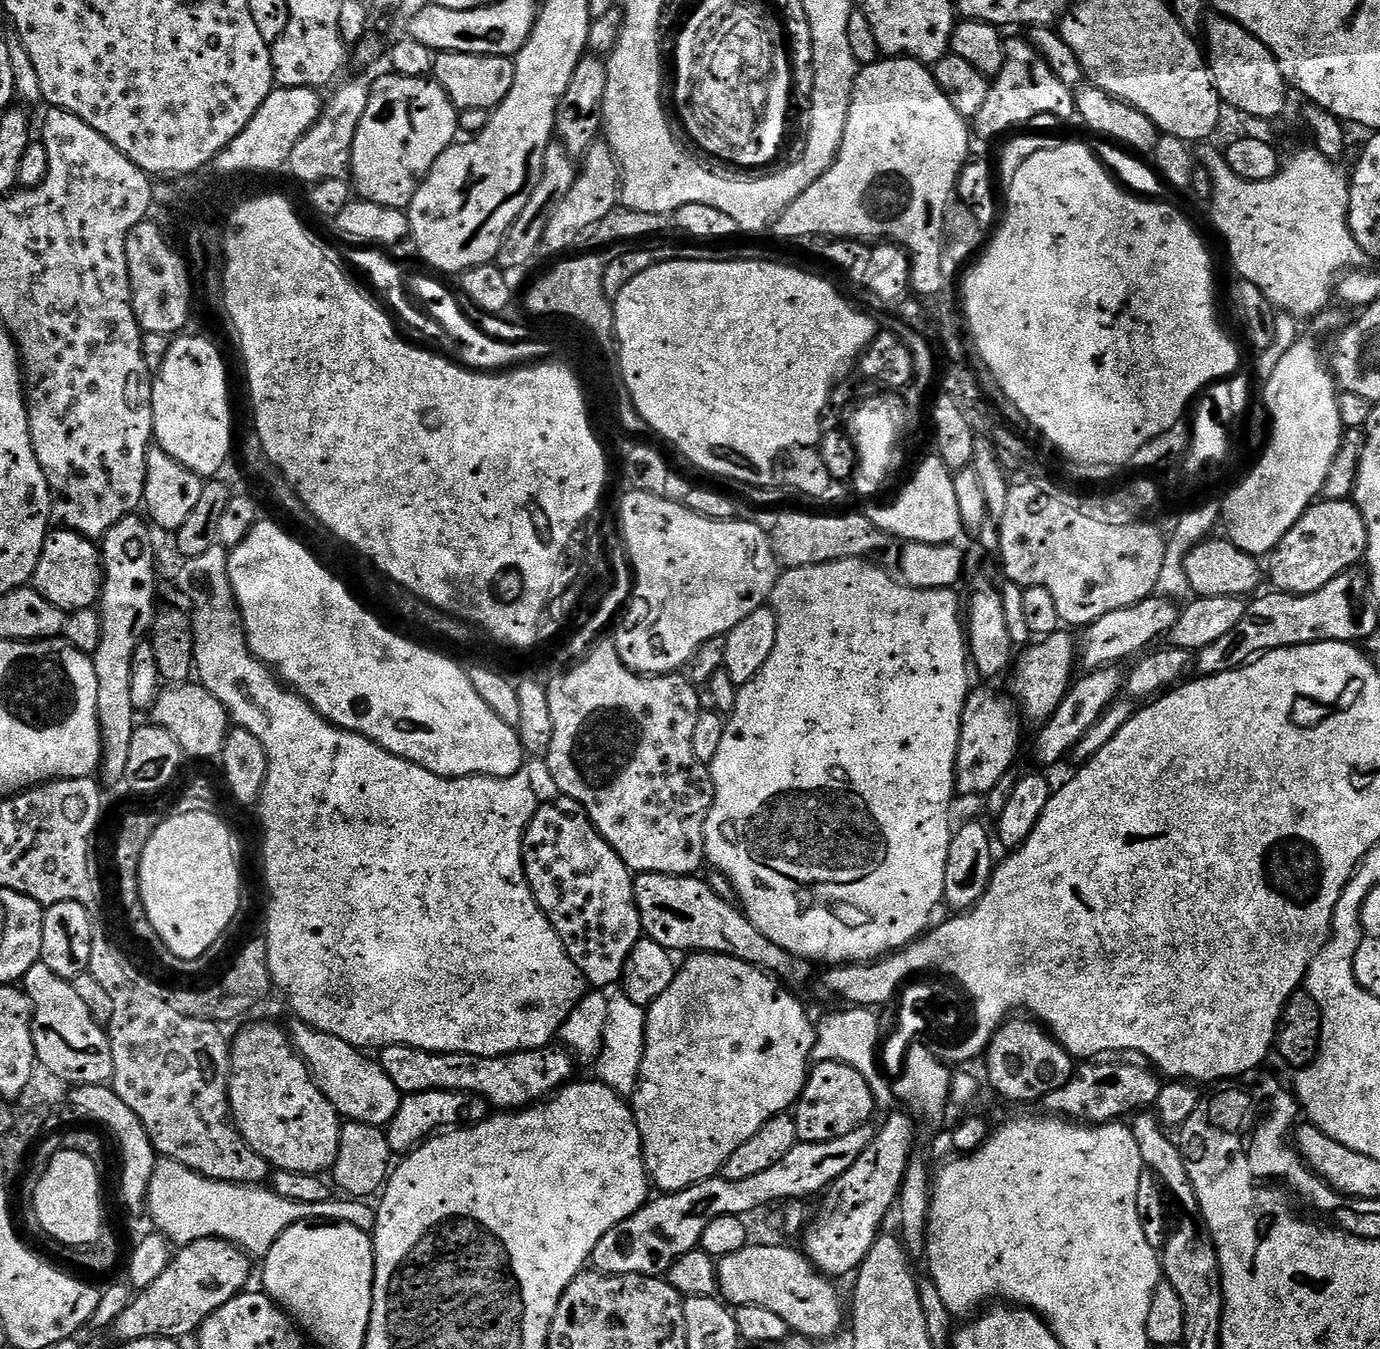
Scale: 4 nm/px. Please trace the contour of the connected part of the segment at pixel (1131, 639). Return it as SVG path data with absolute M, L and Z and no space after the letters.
M1153 594L1134 606L1126 606L1122 610L1113 610L1112 613L1105 614L1104 617L1098 618L1098 622L1089 624L1083 629L1083 667L1085 664L1087 667L1085 669L1088 670L1111 668L1123 665L1123 660L1131 661L1139 657L1141 653L1151 649L1157 643L1155 640L1159 636L1167 637L1171 633L1172 628L1178 622L1181 611L1181 605L1177 601Z

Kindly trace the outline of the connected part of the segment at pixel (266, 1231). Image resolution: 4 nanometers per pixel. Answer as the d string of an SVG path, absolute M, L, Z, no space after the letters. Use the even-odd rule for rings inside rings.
M161 1159L150 1182L146 1212L156 1223L155 1231L167 1237L173 1245L218 1238L237 1244L253 1257L263 1258L280 1235L295 1224L335 1222L371 1233L376 1226L376 1208L368 1204L371 1203L360 1198L333 1198L321 1204L290 1202L267 1187L208 1180L178 1162Z

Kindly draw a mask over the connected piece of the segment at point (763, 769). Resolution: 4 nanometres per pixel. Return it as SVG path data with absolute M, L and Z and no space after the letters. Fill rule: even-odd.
M861 558L861 559L858 559L858 560L835 560L835 561L834 561L834 562L830 562L830 563L829 563L829 564L815 564L815 565L814 565L814 566L806 566L806 567L805 567L805 568L789 568L789 569L787 569L787 570L784 570L784 571L781 571L781 573L780 573L780 579L779 579L779 580L777 580L777 582L776 582L776 585L775 585L775 586L774 586L774 590L773 590L773 591L772 591L772 599L771 599L771 601L770 601L770 607L771 607L771 609L772 609L772 611L773 611L773 612L775 612L775 614L776 614L776 621L777 621L777 622L778 622L778 642L776 642L776 643L775 643L775 644L774 644L774 654L770 654L770 658L769 658L769 659L768 659L768 661L767 661L767 662L766 662L766 666L762 666L762 670L761 670L761 671L760 671L760 673L758 673L758 674L757 674L757 675L756 675L756 677L755 677L755 678L753 678L753 680L751 680L751 682L750 682L750 683L749 683L749 684L746 684L746 685L743 685L743 687L741 687L741 688L740 688L740 689L739 689L739 691L737 691L737 693L736 693L736 705L735 705L735 706L734 706L734 710L733 710L733 711L732 711L732 713L731 713L731 715L729 715L729 716L728 716L728 717L727 717L727 720L726 720L726 723L725 723L725 725L724 725L724 737L723 737L723 738L722 738L722 746L718 746L718 754L714 754L714 758L713 758L713 759L712 759L712 762L711 762L711 765L710 765L710 771L711 771L711 773L712 773L712 781L713 781L713 782L714 782L714 786L715 786L715 787L716 787L716 797L715 797L715 798L714 798L714 802L713 802L713 803L712 803L712 809L711 809L711 810L710 810L710 814L709 814L709 815L708 815L708 821L707 821L707 822L706 822L706 846L705 846L705 847L704 847L704 855L705 855L705 857L706 857L706 860L707 860L707 863L708 863L708 864L709 864L709 865L711 865L711 864L713 864L713 865L712 865L712 866L711 866L711 867L712 867L712 868L713 868L713 869L715 869L715 871L717 871L717 872L720 872L720 873L721 873L721 874L722 874L722 875L723 875L723 876L725 876L725 877L726 877L726 878L727 878L727 880L728 880L728 881L730 881L730 883L732 883L732 887L733 887L733 889L734 889L734 892L735 892L735 895L736 895L736 896L737 896L737 897L738 897L738 900L739 900L739 896L740 896L740 900L741 900L741 901L740 901L740 900L739 900L739 903L740 903L740 904L741 904L741 905L743 905L743 907L744 907L744 908L745 908L745 909L746 909L746 915L747 915L747 917L748 917L748 920L749 920L749 921L750 921L750 922L754 922L754 926L758 926L758 930L762 930L762 934L766 934L766 938L770 938L770 942L774 942L774 946L782 946L782 950L790 950L790 951L791 951L791 952L794 952L794 953L796 953L796 955L797 955L797 956L802 956L802 957L804 957L804 959L805 959L805 960L807 960L807 961L809 961L809 962L817 962L817 961L816 961L816 960L832 960L832 961L828 961L828 962L831 962L831 963L832 963L832 964L833 964L833 965L836 965L836 966L840 966L840 965L843 965L843 964L844 964L844 963L845 963L845 962L876 962L876 961L879 961L879 960L880 960L880 959L881 959L881 958L883 958L883 957L886 957L886 956L891 956L891 955L892 955L892 953L894 953L894 952L898 952L898 951L901 951L901 950L903 950L903 949L905 949L905 948L907 948L907 947L908 947L908 945L909 945L909 944L911 944L911 943L912 943L912 941L913 941L913 940L915 940L915 939L917 939L917 937L919 937L919 936L920 936L920 935L921 935L921 933L923 933L923 932L924 932L924 931L925 931L925 929L927 929L927 928L928 928L928 927L929 927L929 924L928 924L928 919L930 919L930 918L931 918L931 916L932 916L932 911L934 911L934 910L935 910L935 908L936 908L936 907L938 907L938 906L939 906L939 904L942 904L942 901L943 901L943 900L944 900L944 887L945 887L945 886L946 886L946 866L947 866L947 865L948 865L948 855L949 855L949 854L950 854L950 846L951 846L951 845L952 845L952 833L953 833L953 831L954 831L954 823L953 823L953 824L952 824L952 796L953 796L953 797L955 797L955 796L956 796L956 795L957 795L957 790L956 790L956 755L957 755L957 754L958 754L958 742L959 742L959 741L960 741L960 723L961 723L961 722L962 722L962 710L963 710L963 709L964 709L964 707L965 707L965 706L966 706L966 702L967 702L967 701L968 701L968 694L969 694L969 691L970 691L970 685L968 685L968 670L969 670L969 672L970 672L970 657L969 657L969 647L968 647L968 645L967 645L967 643L966 643L966 624L965 624L965 621L964 621L964 620L963 620L963 619L962 619L962 610L961 610L961 614L960 614L960 600L959 600L959 598L958 598L958 597L956 597L956 596L955 596L955 594L956 594L956 592L955 592L955 591L953 591L953 589L951 589L951 588L944 588L944 589L914 589L914 588L910 588L910 587L908 587L908 586L907 586L907 585L905 585L905 584L904 584L904 583L903 583L903 582L901 582L901 581L900 581L900 580L899 580L899 579L897 579L897 577L896 577L896 576L895 576L895 575L893 575L893 577L892 577L892 576L891 576L891 574L890 574L890 573L888 573L888 572L883 572L883 570L882 570L882 569L880 569L880 568L879 568L879 566L878 566L878 565L876 565L876 564L868 564L868 563L872 563L872 562L869 562L869 561L868 561L868 560L867 560L867 559L864 559L864 558Z

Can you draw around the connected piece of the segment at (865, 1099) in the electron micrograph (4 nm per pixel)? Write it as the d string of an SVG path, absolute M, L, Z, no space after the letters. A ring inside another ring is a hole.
M837 1060L819 1061L809 1071L808 1081L794 1105L798 1138L801 1144L817 1144L842 1138L842 1134L850 1134L850 1130L865 1127L872 1112L876 1111L876 1099L872 1088L858 1070Z

